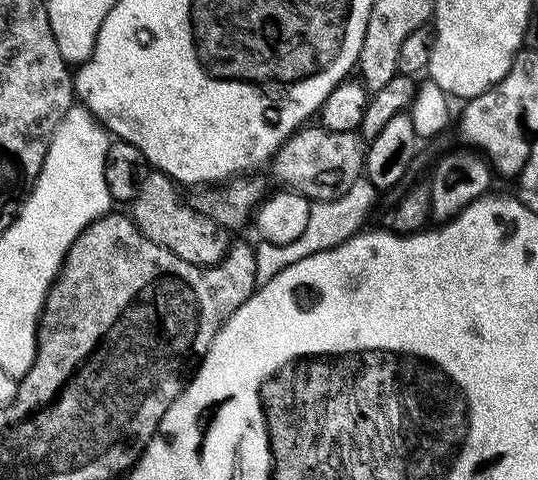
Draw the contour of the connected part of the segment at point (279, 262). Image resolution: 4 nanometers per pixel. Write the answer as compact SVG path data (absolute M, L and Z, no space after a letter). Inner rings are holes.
M363 178L352 182L352 186L348 186L348 190L336 198L313 201L308 214L308 226L304 226L304 231L300 233L300 238L296 238L296 242L273 244L262 240L255 243L256 282L258 285L272 282L272 278L276 278L276 274L280 274L280 270L288 270L288 266L300 262L300 258L308 258L317 252L334 248L337 244L343 244L348 237L363 231L365 224L362 223L365 222L370 211L376 207L376 201L370 196L373 188L372 182Z

